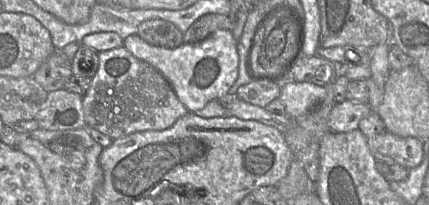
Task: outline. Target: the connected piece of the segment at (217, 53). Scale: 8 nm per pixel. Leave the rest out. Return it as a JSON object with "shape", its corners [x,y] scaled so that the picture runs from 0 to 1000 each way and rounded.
{"shape":[[[506,146],[466,205],[427,210],[413,234],[357,224],[312,166],[294,180],[284,224],[310,273],[368,341],[441,546],[469,537],[487,493],[529,459],[555,380],[555,200],[538,146]]]}

